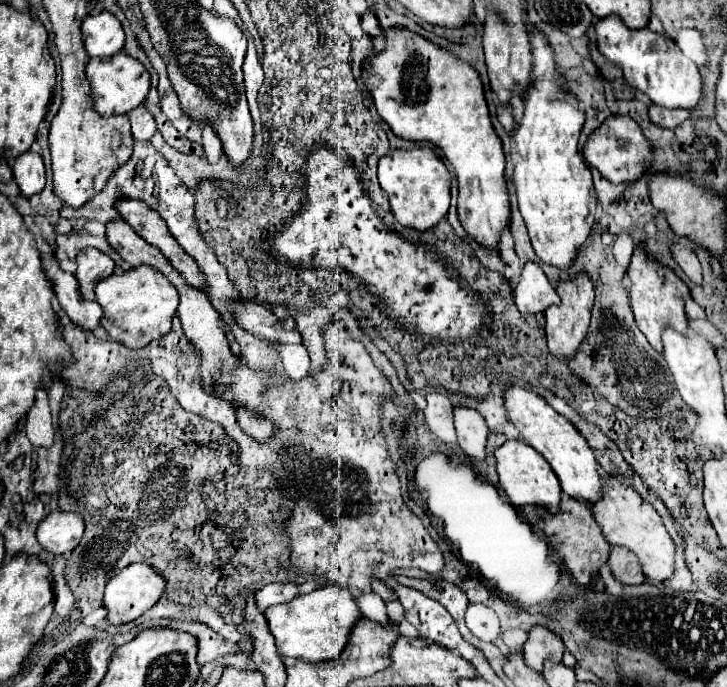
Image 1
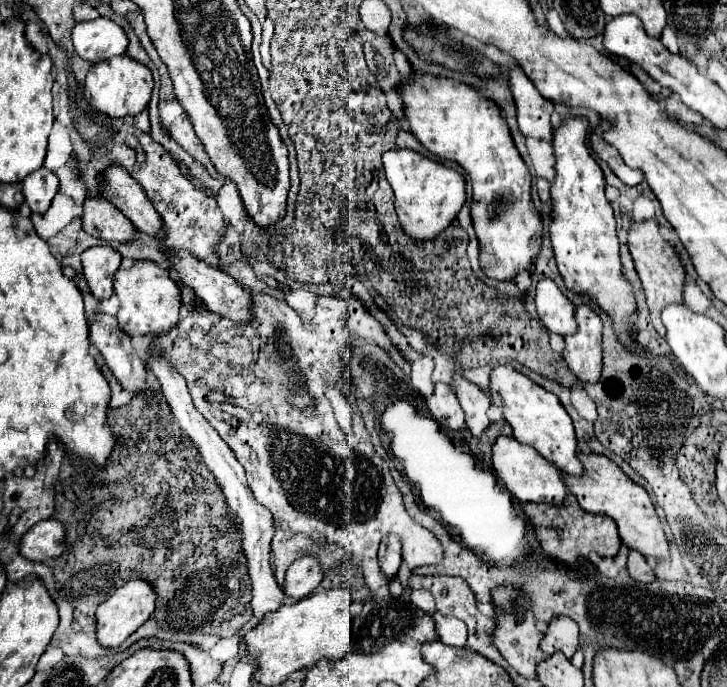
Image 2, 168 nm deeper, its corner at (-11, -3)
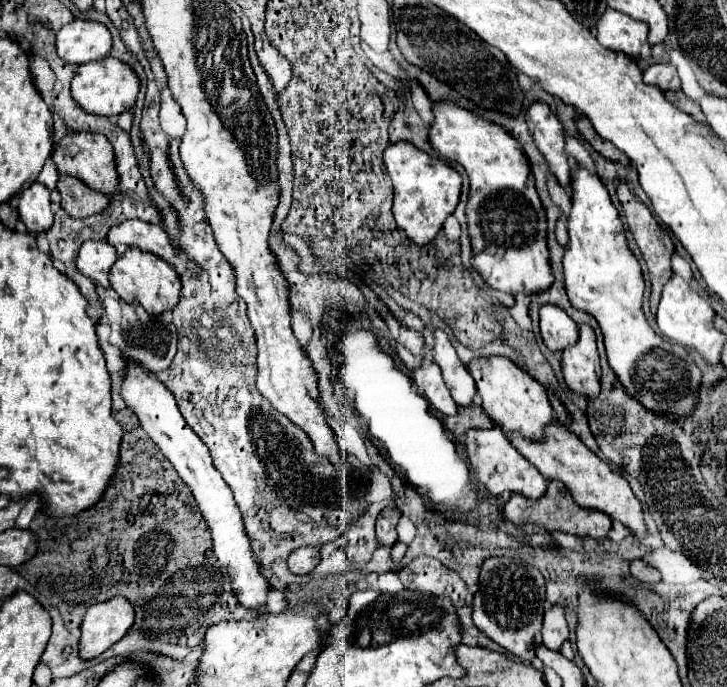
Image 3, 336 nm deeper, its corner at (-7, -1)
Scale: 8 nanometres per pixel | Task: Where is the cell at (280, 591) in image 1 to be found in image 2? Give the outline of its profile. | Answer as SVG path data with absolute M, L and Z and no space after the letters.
M299 558L287 570L283 592L293 600L303 600L319 586L321 580L323 572L319 562L315 558Z

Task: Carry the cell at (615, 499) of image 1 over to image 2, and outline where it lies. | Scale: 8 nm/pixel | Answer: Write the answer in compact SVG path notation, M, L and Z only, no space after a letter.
M579 454L579 458L585 466L585 474L581 478L571 478L571 476L563 474L565 484L567 484L569 492L573 492L577 496L579 506L587 512L607 514L609 518L613 518L619 528L619 536L621 536L623 544L629 546L631 550L639 550L649 560L669 560L671 558L669 540L663 532L663 524L661 524L661 520L655 512L655 506L653 506L649 494L645 492L645 488L635 484L631 478L627 478L623 474L623 470L615 462L611 462L607 456Z

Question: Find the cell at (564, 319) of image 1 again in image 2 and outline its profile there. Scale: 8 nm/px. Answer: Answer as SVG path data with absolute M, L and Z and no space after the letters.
M581 304L575 310L575 320L577 332L565 338L563 358L581 382L597 382L601 378L601 318Z

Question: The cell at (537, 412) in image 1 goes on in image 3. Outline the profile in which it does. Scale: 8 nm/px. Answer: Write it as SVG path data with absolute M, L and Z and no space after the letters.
M505 356L473 358L467 368L477 384L483 410L505 432L519 430L523 434L529 434L531 438L539 438L543 428L555 420L545 388L535 378L531 378L527 372L523 372L511 358L505 358Z

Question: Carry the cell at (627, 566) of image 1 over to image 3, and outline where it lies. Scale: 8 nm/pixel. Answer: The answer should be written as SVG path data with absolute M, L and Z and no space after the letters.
M635 560L635 562L631 562L631 574L633 574L637 580L641 580L641 582L649 582L649 584L661 580L659 570L653 568L651 564L647 564L645 560Z

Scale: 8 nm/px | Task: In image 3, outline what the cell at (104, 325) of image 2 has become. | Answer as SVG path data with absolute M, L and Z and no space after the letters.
M129 364L129 370L123 380L121 396L127 402L127 406L137 414L143 430L161 448L165 458L175 466L177 474L191 488L191 492L197 500L197 506L213 534L213 552L215 552L217 560L221 562L221 566L227 568L231 586L233 586L233 592L235 592L239 604L247 610L255 610L259 616L269 614L269 610L267 610L269 582L259 574L257 562L251 556L249 538L245 534L245 526L243 526L239 508L233 500L231 488L227 488L221 474L213 468L209 448L199 440L199 436L195 436L195 432L191 432L191 428L187 426L187 422L183 420L181 412L179 412L171 392L165 388L163 382L153 380L153 376L149 372L143 372L139 366Z

